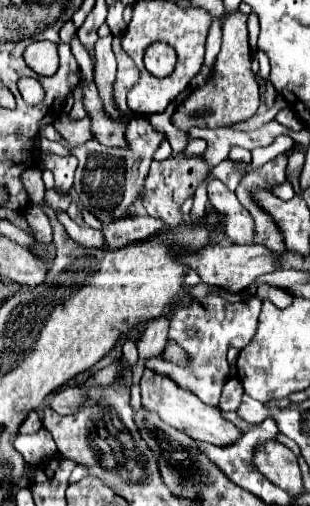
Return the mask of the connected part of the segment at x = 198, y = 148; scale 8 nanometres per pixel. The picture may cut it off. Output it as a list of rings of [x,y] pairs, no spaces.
[[[190,138],[184,152],[187,156],[197,156],[197,154],[202,154],[206,148],[207,143],[205,140],[200,138]]]

